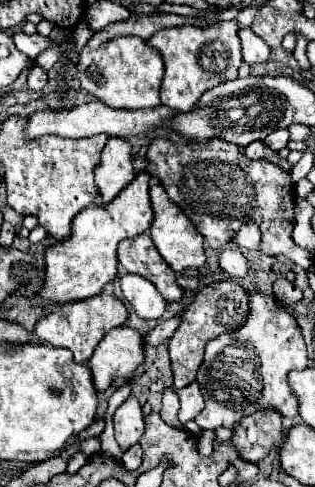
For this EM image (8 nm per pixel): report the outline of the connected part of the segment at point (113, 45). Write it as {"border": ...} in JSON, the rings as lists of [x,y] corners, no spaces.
{"border":[[[121,35],[109,39],[97,49],[85,45],[79,53],[77,63],[77,79],[81,87],[93,93],[99,101],[115,109],[145,109],[159,107],[159,89],[161,77],[165,75],[165,63],[157,49],[149,49],[149,45],[137,35]]]}

